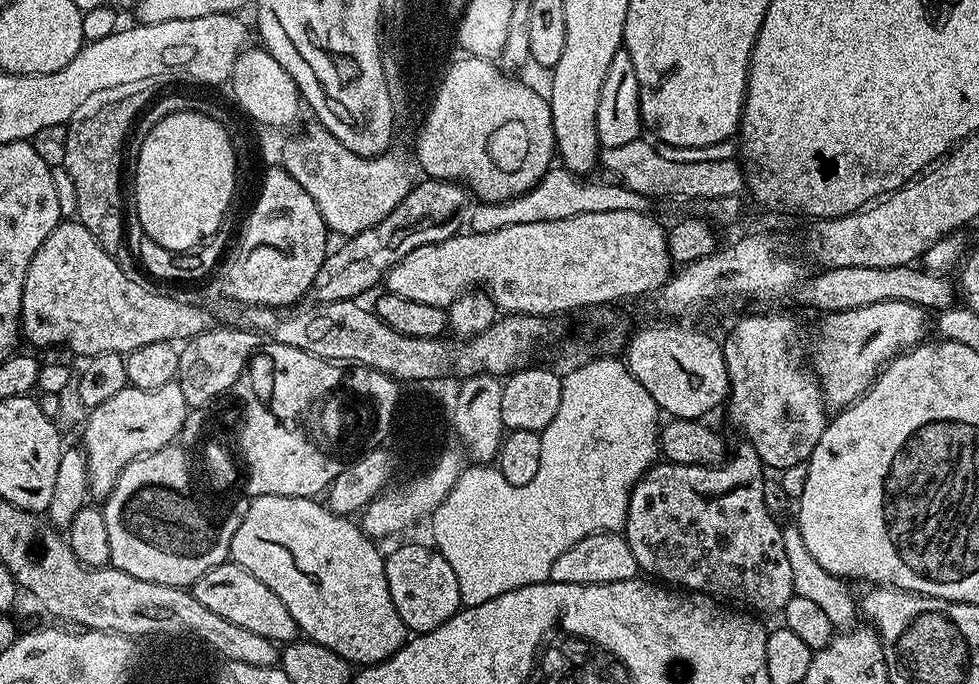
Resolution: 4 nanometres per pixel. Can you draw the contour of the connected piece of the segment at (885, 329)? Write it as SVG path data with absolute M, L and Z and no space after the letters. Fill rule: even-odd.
M883 300L870 306L827 313L821 319L824 321L820 324L820 341L816 344L816 353L813 354L812 360L810 356L810 364L819 379L825 405L832 407L833 404L833 409L840 410L853 404L876 380L888 361L921 343L927 337L924 335L927 334L928 328L930 332L930 320L924 316L927 316L925 309L905 300Z

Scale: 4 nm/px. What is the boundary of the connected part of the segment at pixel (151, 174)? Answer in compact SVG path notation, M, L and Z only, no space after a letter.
M175 112L150 134L139 141L140 153L136 156L136 220L143 235L166 246L171 252L190 252L200 247L208 237L221 231L224 216L234 203L236 192L235 150L231 144L230 132L219 120L198 112Z

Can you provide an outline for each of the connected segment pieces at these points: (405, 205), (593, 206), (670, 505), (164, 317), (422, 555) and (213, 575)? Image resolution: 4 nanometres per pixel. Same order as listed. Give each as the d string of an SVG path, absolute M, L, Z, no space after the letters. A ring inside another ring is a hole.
M426 178L415 183L402 200L374 227L360 231L349 237L340 248L336 247L325 256L322 266L314 276L314 282L308 290L307 301L325 304L330 301L359 299L360 295L372 289L385 279L386 273L407 254L424 245L436 244L455 235L458 228L454 220L463 208L466 198L465 187L457 181L433 180Z
M553 166L549 168L548 173L540 179L539 184L535 184L529 192L524 192L521 196L515 196L512 200L503 200L501 204L489 204L487 202L477 203L476 209L472 212L472 220L475 231L493 232L502 230L506 226L518 226L526 222L550 222L558 218L574 218L574 214L603 214L606 210L634 210L635 212L645 211L650 204L649 197L638 194L634 190L625 188L623 184L602 185L599 182L593 182L591 179L581 178L575 172L569 172L563 166Z
M740 442L740 445L734 448L734 451L722 464L674 464L671 462L653 464L648 469L648 473L634 486L626 522L622 529L622 535L628 540L630 550L634 553L637 569L665 585L679 586L689 593L702 592L705 596L713 597L721 602L731 602L741 609L751 610L756 614L761 614L760 612L779 613L786 606L786 602L790 602L794 593L790 578L790 562L786 558L786 546L782 546L782 528L781 525L776 525L776 520L772 517L767 502L764 501L764 472L766 473L766 468L760 463L759 454L747 442Z
M78 220L61 221L38 248L26 272L20 311L23 339L40 348L47 344L80 348L81 357L87 358L107 352L127 354L138 350L138 346L150 346L150 342L183 342L217 325L211 309L156 294L146 287L143 283L134 282L120 270L115 257L105 251L84 224Z
M404 544L384 556L386 586L390 590L394 610L398 610L405 629L412 634L429 632L442 626L442 622L446 622L462 607L458 578L454 578L450 562L446 562L435 547L425 544Z
M231 562L214 566L214 570L206 570L206 574L191 585L190 591L206 610L214 610L214 614L226 618L226 621L275 641L277 645L291 644L297 639L298 629L290 610L286 610L286 602L242 566Z

